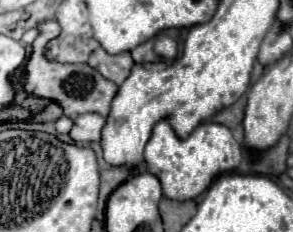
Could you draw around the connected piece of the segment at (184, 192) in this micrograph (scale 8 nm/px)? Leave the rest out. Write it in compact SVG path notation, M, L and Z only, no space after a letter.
M159 122L155 128L153 128L153 136L151 140L147 142L145 146L145 162L149 164L149 172L153 172L159 180L161 180L161 186L163 186L163 194L171 200L193 200L197 196L201 196L221 174L225 172L233 172L239 168L243 160L243 148L241 144L235 140L235 136L231 134L231 130L223 124L215 124L215 122L203 122L199 124L187 140L179 140L173 132L173 128L169 126L169 122Z

